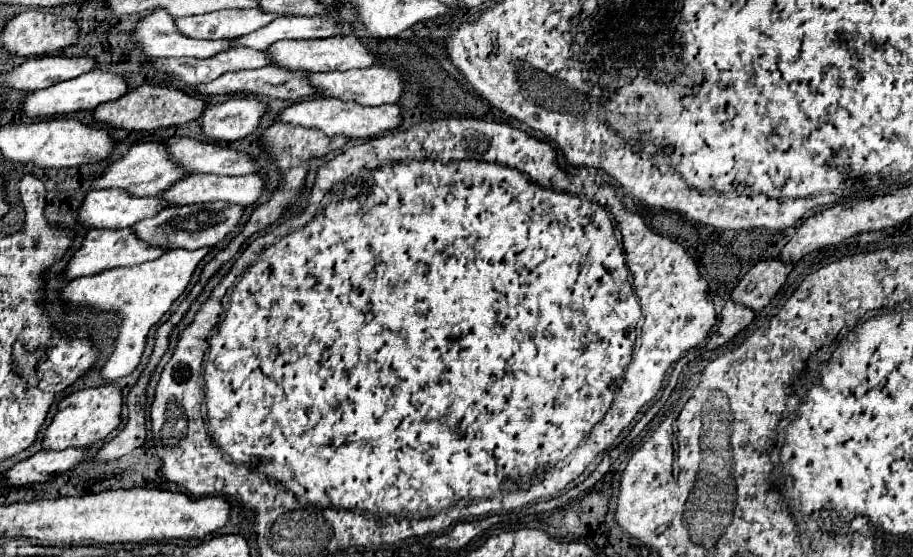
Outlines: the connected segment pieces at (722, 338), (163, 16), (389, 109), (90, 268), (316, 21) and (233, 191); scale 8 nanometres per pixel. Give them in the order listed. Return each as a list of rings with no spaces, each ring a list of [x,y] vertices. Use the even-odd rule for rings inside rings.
[[[729,300],[725,304],[725,308],[721,310],[721,322],[719,322],[717,334],[713,334],[713,338],[705,346],[705,350],[713,350],[715,346],[721,346],[721,344],[729,342],[737,332],[741,332],[753,320],[753,316],[755,316],[753,310],[749,310],[745,306],[739,306],[739,304],[733,304]]]
[[[163,8],[153,10],[137,22],[135,30],[131,30],[131,42],[149,58],[203,59],[229,48],[229,40],[193,40],[173,30],[173,18]]]
[[[311,96],[307,100],[301,100],[293,106],[287,106],[281,110],[277,116],[277,122],[287,122],[293,126],[305,126],[305,128],[315,128],[325,132],[327,136],[347,136],[351,140],[355,138],[369,138],[369,136],[379,136],[387,130],[393,130],[401,124],[401,106],[399,104],[385,104],[385,106],[359,106],[355,102],[341,102],[335,98],[325,98],[325,96]]]
[[[117,228],[117,230],[91,230],[85,234],[81,248],[75,250],[75,254],[69,258],[63,278],[73,280],[81,276],[95,276],[99,272],[119,268],[119,266],[135,266],[149,260],[155,260],[163,256],[161,248],[151,248],[145,242],[141,242],[129,228]]]
[[[281,16],[275,22],[247,34],[241,38],[233,38],[231,46],[265,50],[269,44],[277,40],[303,40],[303,38],[329,38],[337,34],[351,34],[351,26],[335,24],[331,20],[323,20],[317,16]]]
[[[191,174],[177,180],[161,192],[161,198],[169,206],[201,204],[201,202],[229,202],[229,204],[255,204],[263,190],[263,178],[257,174],[247,176],[215,176],[215,174]]]

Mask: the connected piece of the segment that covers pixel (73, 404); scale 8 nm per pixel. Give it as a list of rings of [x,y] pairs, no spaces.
[[[97,386],[73,392],[65,396],[57,412],[47,428],[47,434],[41,442],[43,450],[65,450],[65,448],[83,448],[93,442],[103,440],[109,432],[113,432],[121,422],[121,390],[117,386]]]

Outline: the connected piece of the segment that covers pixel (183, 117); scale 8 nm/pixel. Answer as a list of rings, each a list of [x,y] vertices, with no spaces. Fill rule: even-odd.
[[[143,84],[135,90],[129,90],[127,94],[123,94],[119,100],[111,100],[107,104],[101,104],[99,108],[93,110],[93,118],[95,122],[101,124],[109,124],[113,128],[125,128],[125,130],[157,130],[157,128],[165,128],[165,126],[179,126],[179,124],[187,124],[195,118],[201,116],[201,112],[205,110],[205,102],[199,98],[193,98],[177,88],[161,88],[161,86],[149,86]]]

